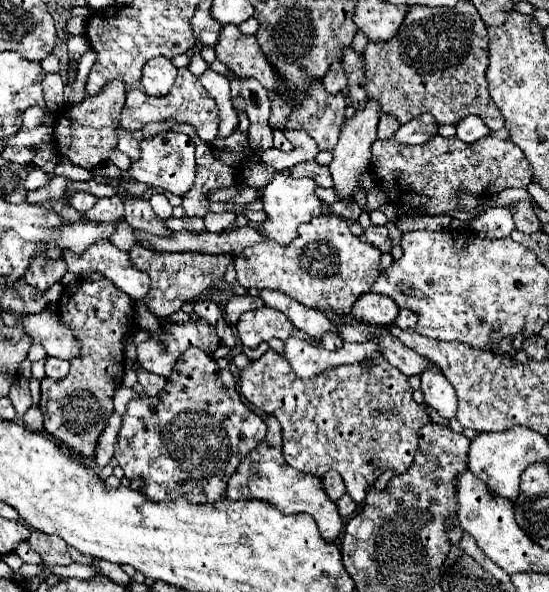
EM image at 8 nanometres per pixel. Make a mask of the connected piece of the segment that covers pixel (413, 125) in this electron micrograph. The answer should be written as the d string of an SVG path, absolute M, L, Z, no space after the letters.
M420 115L420 117L412 119L410 123L404 123L394 133L394 139L396 139L396 143L402 143L402 145L416 145L416 143L426 143L436 133L438 133L438 127L436 127L436 121L432 119L432 115Z

